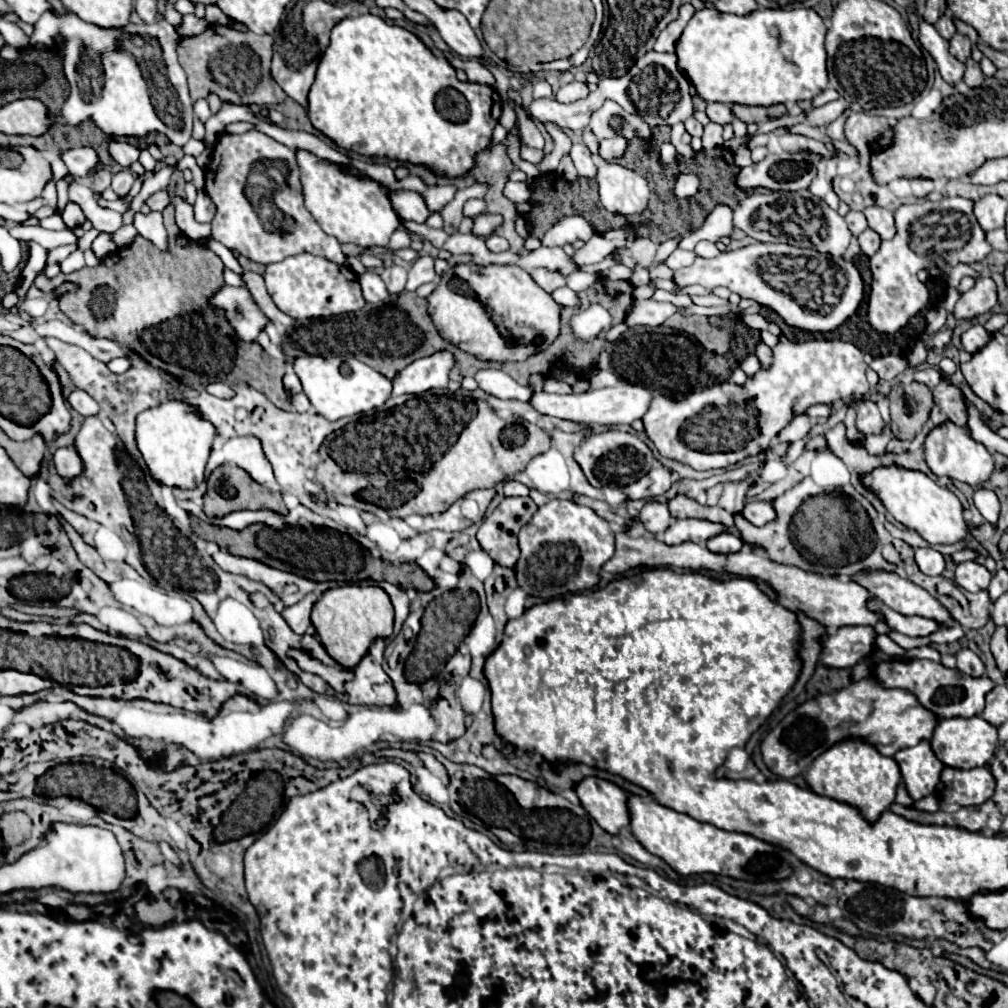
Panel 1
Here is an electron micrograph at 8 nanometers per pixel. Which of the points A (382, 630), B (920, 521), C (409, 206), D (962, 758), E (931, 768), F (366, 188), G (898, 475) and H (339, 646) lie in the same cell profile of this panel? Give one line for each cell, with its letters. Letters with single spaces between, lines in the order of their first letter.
A H
B G
C
D
E
F

